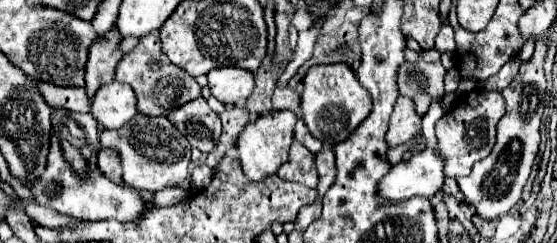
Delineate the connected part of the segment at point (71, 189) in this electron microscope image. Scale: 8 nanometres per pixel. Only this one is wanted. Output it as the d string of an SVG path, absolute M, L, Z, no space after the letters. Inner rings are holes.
M53 110L53 126L51 126L51 148L47 156L47 168L41 178L29 184L29 190L37 204L57 210L59 214L67 214L79 220L137 220L145 212L145 202L139 198L137 192L113 184L105 176L99 174L95 164L95 154L99 150L99 124L95 122L93 114L73 114L69 110ZM73 128L79 128L79 134L73 132ZM73 142L85 142L89 146L89 154L85 154L87 166L85 174L79 174L69 162L67 162L67 148L75 148Z

